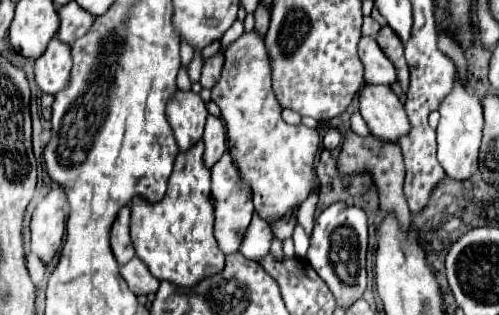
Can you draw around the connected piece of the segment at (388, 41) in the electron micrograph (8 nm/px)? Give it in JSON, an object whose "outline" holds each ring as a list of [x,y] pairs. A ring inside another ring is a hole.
{"outline":[[[384,26],[378,32],[378,46],[382,48],[382,52],[388,56],[388,60],[394,64],[396,74],[398,74],[398,84],[402,88],[402,92],[408,92],[408,64],[404,60],[404,44],[400,40],[400,36],[390,28]]]}

